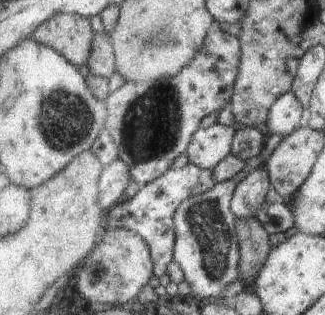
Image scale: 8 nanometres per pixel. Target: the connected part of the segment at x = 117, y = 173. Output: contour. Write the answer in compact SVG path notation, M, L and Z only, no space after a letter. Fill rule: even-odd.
M119 158L115 163L106 166L101 179L102 206L107 213L115 209L121 201L126 199L125 191L132 182L132 173L128 163Z

